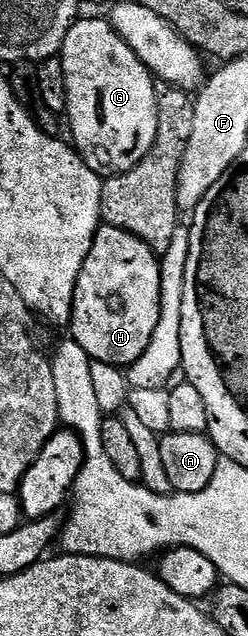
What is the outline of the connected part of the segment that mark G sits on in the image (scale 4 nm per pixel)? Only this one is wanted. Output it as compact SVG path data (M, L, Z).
M89 17L78 19L67 31L67 39L59 54L63 63L63 75L67 83L67 99L65 113L69 117L67 129L73 132L71 138L78 155L95 171L98 178L117 177L121 173L131 171L141 162L143 155L151 151L151 143L155 143L155 135L159 127L157 114L157 85L149 68L142 63L127 47L127 43L113 30L108 20L96 21Z

